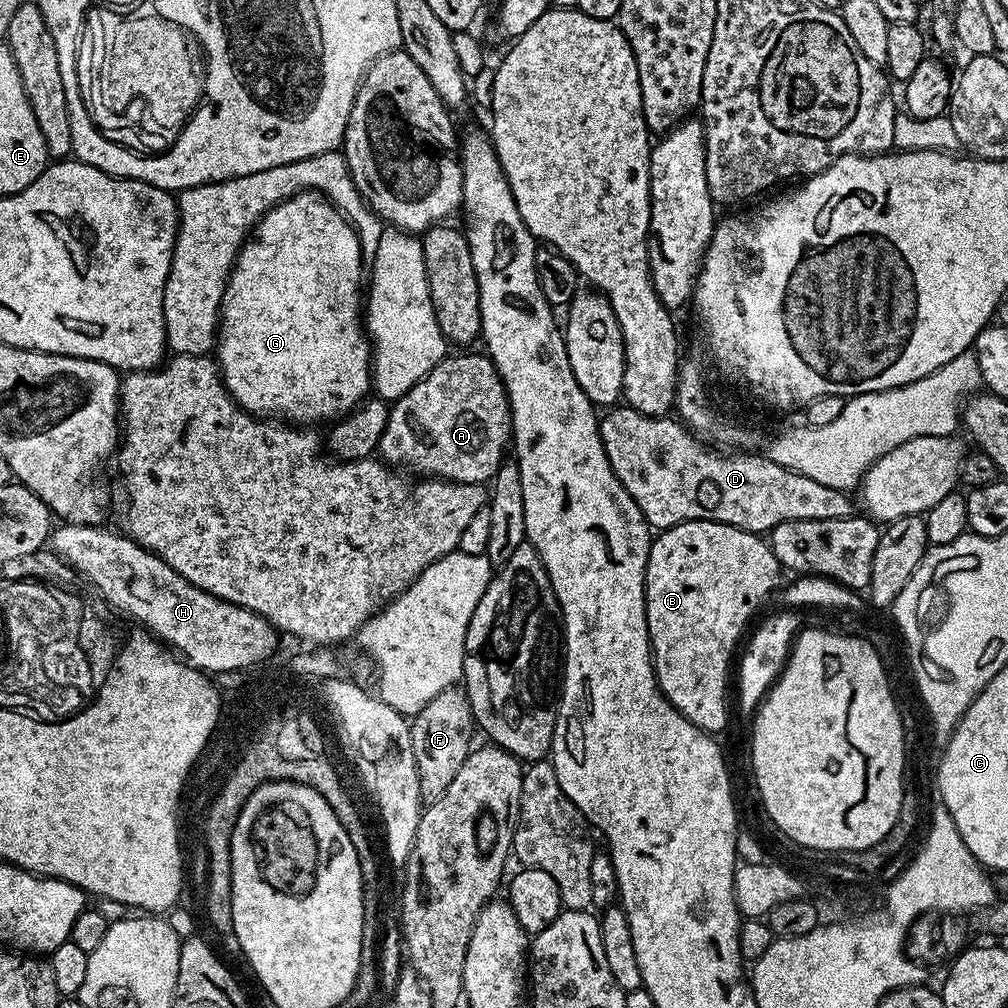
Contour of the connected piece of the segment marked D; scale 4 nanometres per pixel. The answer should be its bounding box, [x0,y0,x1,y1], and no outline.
[600,404,853,534]

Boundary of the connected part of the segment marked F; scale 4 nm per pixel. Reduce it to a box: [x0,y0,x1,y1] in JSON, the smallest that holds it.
[410,686,474,805]

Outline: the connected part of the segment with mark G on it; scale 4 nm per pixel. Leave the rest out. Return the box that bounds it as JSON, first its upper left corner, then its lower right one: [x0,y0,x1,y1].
[214,192,372,425]

